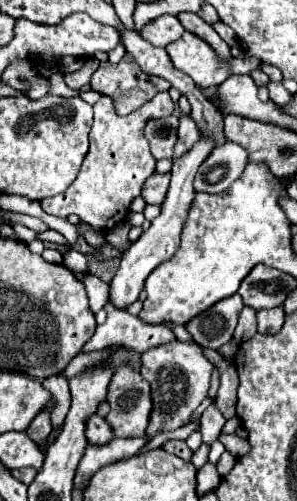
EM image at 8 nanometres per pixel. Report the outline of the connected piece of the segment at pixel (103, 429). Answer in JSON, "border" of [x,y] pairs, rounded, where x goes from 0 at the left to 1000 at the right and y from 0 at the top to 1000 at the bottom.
{"border":[[[320,826],[293,842],[293,874],[320,890],[354,890],[354,886],[367,886],[387,874],[387,866],[380,866],[380,854],[367,850],[367,842]]]}

